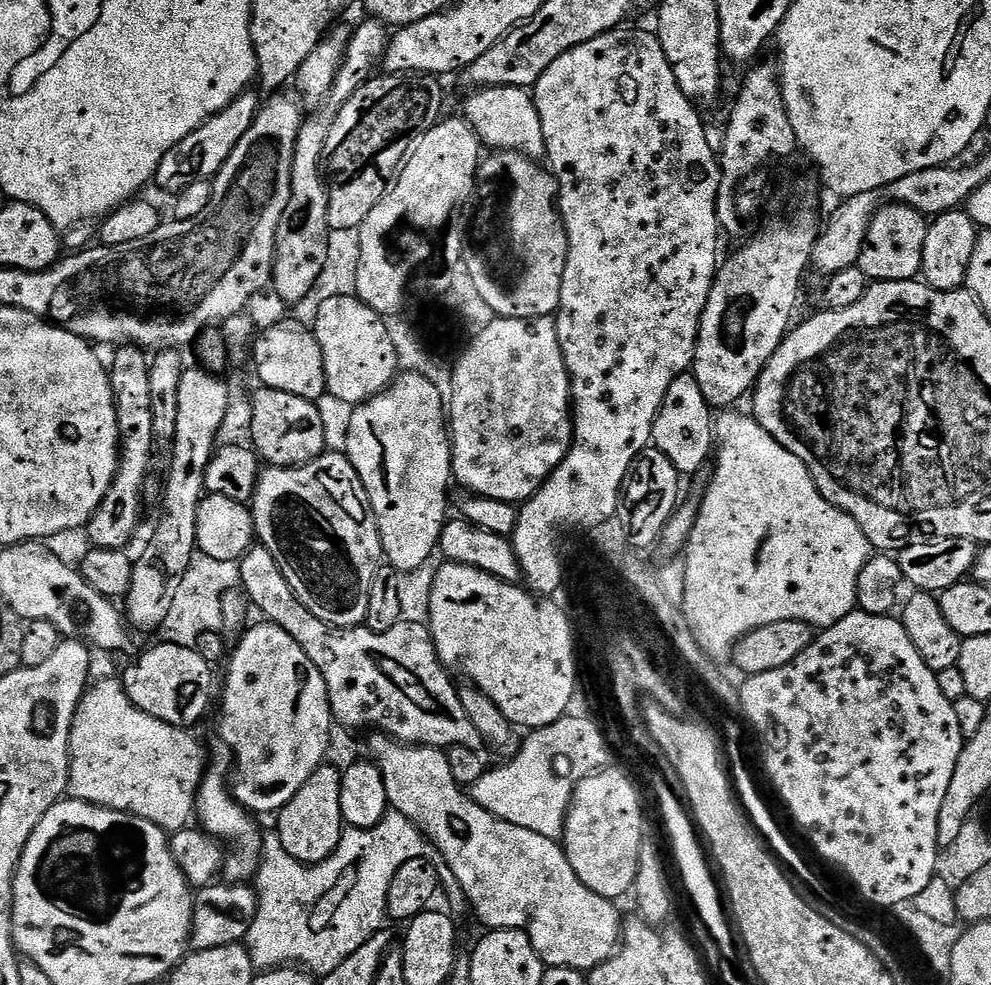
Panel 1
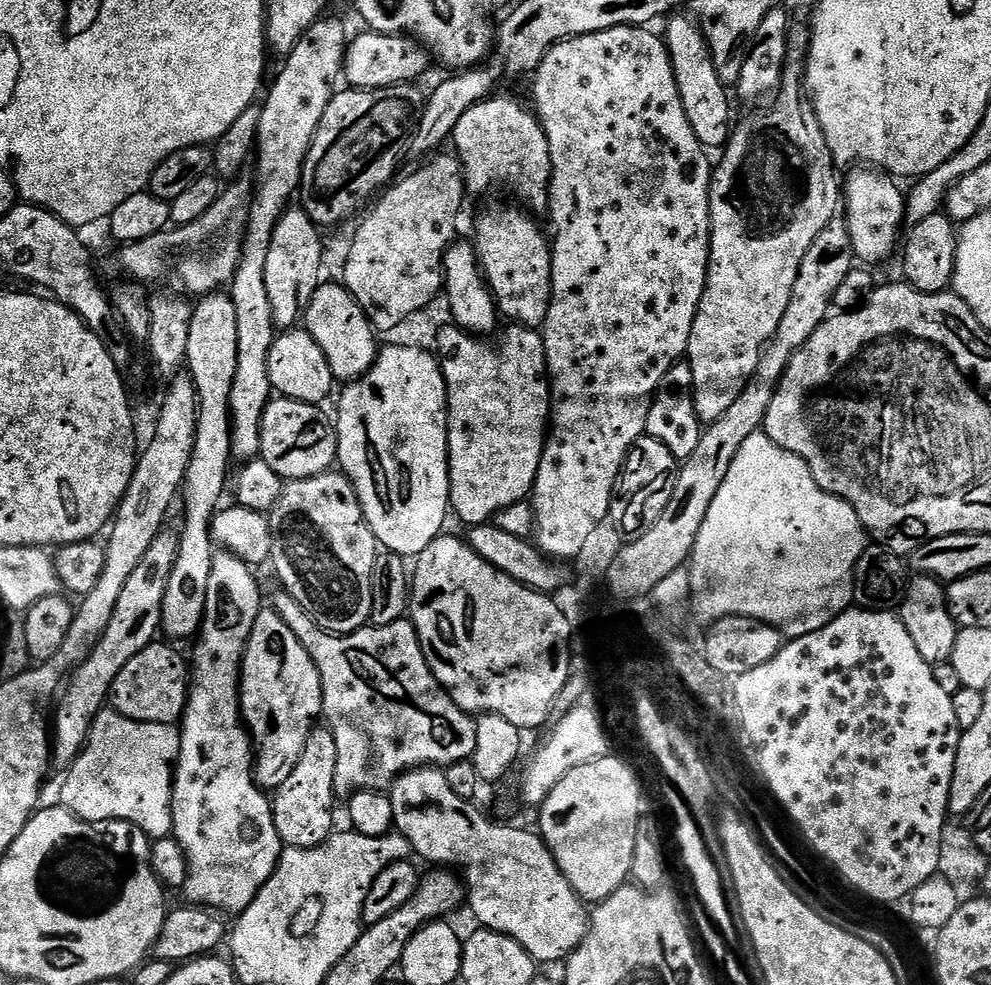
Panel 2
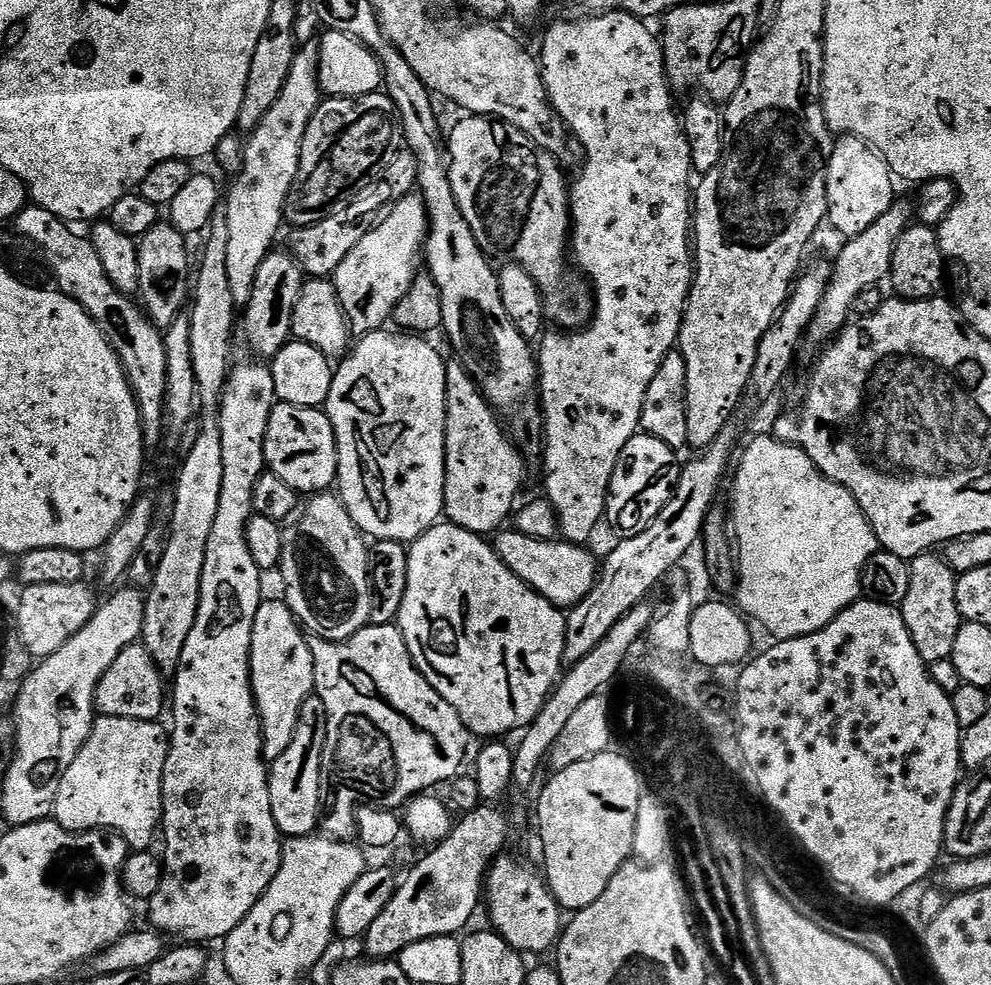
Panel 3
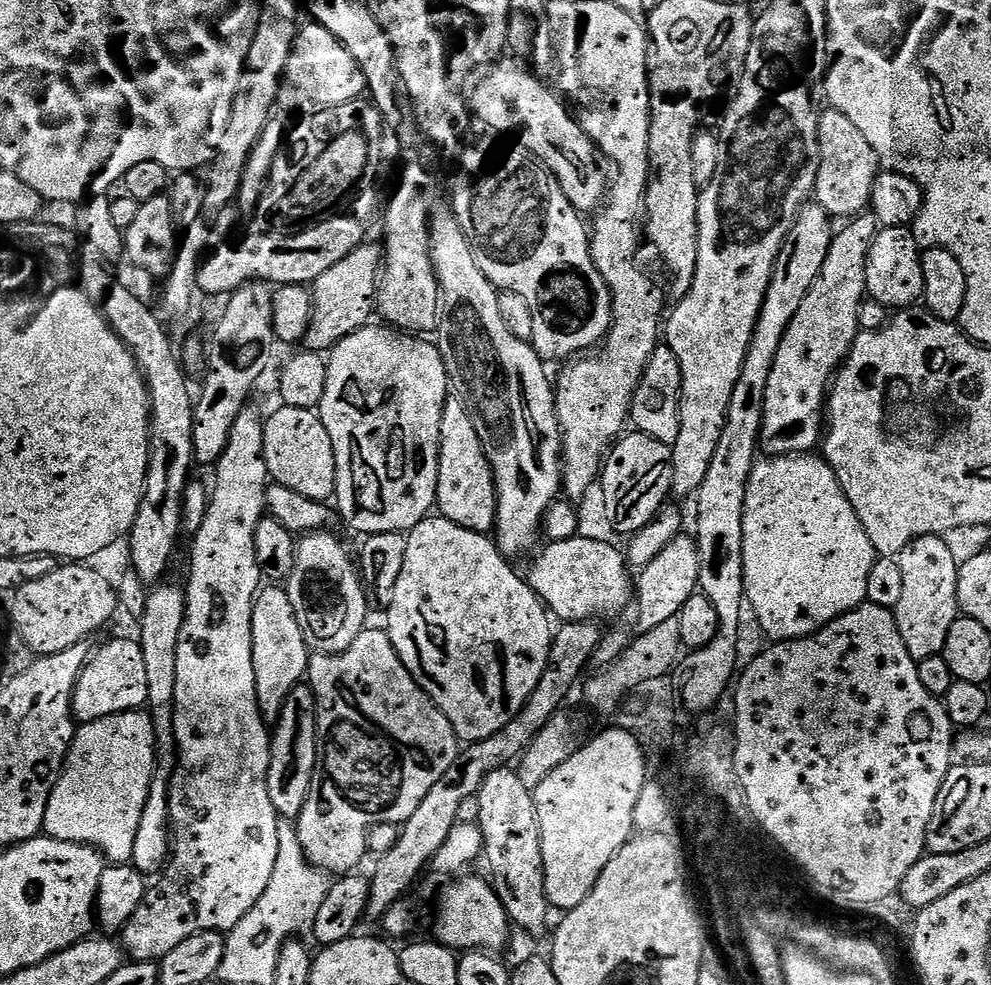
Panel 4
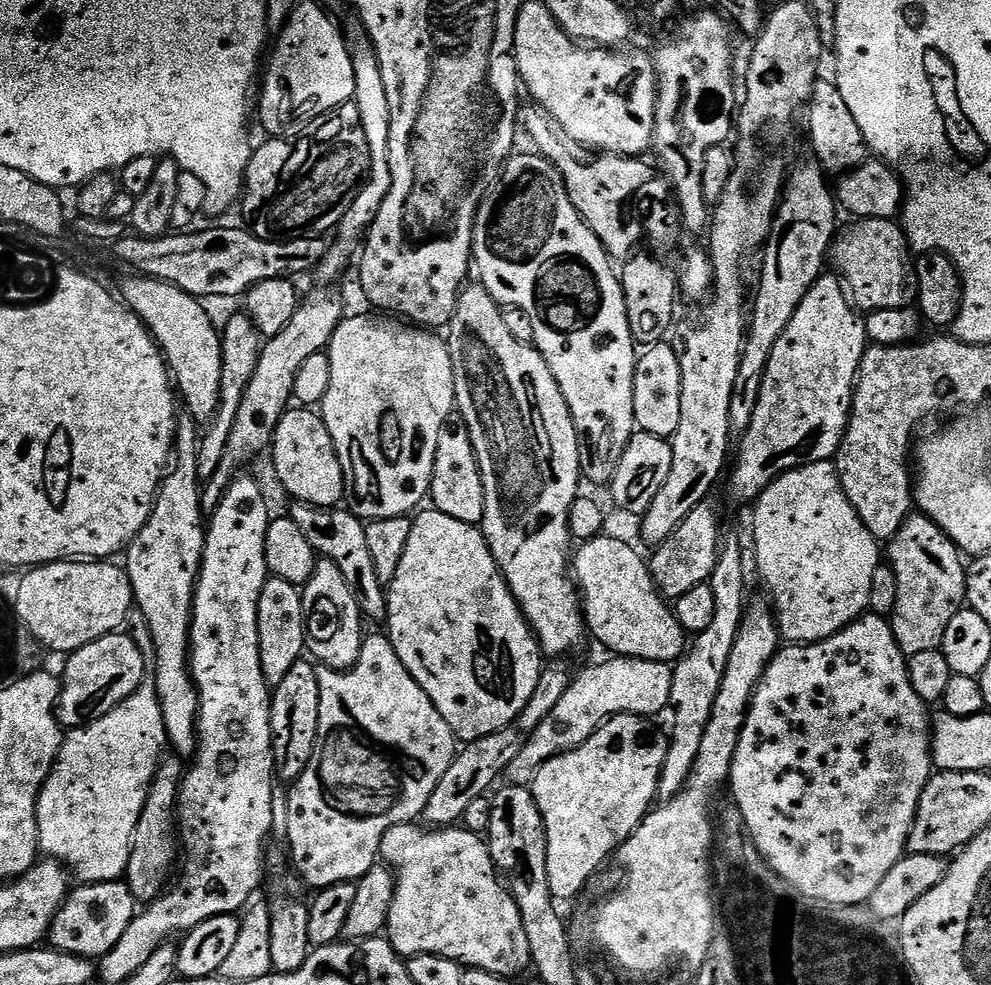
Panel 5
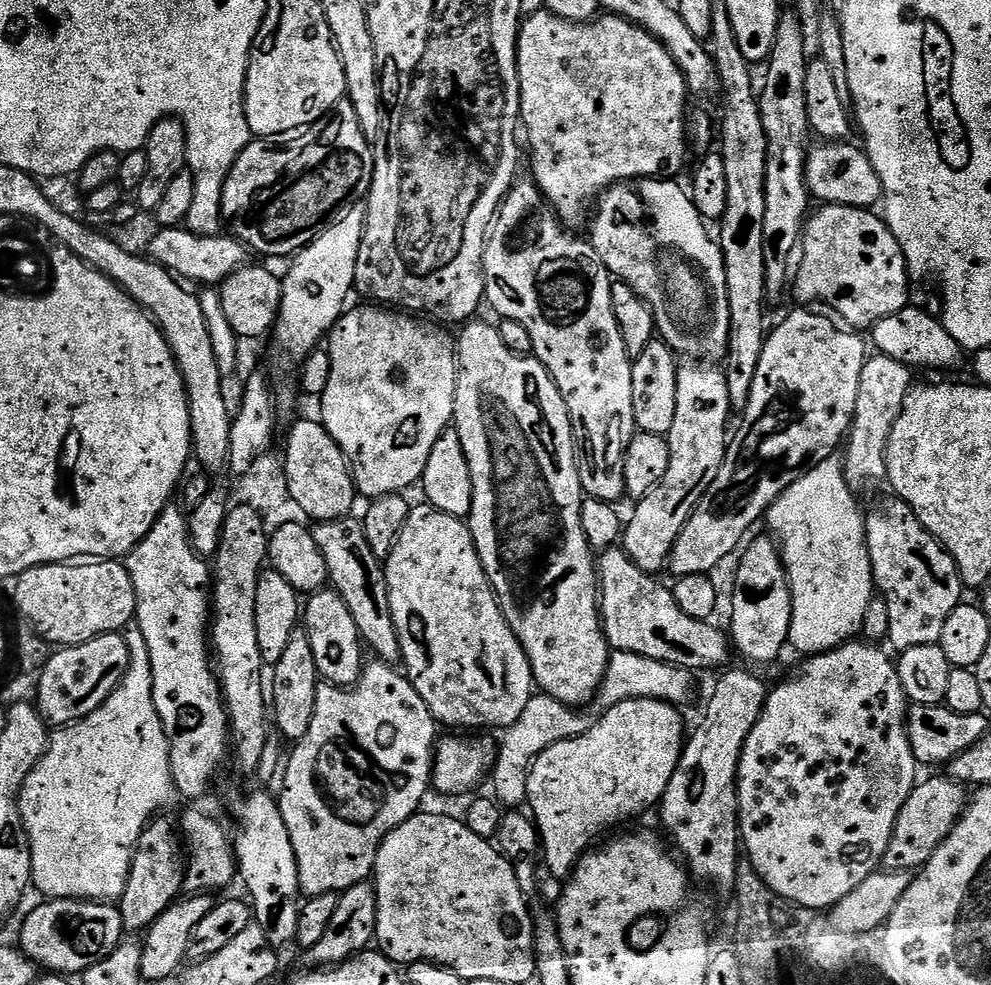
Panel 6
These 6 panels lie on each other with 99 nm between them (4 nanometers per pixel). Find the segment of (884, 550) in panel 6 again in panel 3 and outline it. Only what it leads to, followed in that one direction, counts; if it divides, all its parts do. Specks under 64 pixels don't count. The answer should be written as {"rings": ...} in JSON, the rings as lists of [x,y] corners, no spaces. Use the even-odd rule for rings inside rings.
{"rings":[[[921,554],[911,561],[908,593],[902,601],[906,630],[916,644],[918,654],[926,662],[946,660],[952,654],[952,639],[960,628],[962,617],[956,605],[957,573],[951,564],[933,554]]]}

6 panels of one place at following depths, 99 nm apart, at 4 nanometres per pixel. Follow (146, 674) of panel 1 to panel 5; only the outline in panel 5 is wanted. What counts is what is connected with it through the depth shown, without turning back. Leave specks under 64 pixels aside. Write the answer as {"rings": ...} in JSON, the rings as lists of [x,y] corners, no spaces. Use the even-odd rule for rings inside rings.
{"rings":[[[123,631],[114,632],[111,636],[103,636],[86,646],[79,648],[77,652],[71,653],[64,664],[64,676],[59,677],[60,697],[56,702],[56,719],[60,721],[61,728],[71,730],[74,728],[84,728],[87,724],[92,724],[98,718],[110,714],[114,706],[121,704],[126,698],[130,698],[138,690],[138,686],[145,683],[144,676],[144,656],[140,653],[140,648],[131,640],[124,636]]]}

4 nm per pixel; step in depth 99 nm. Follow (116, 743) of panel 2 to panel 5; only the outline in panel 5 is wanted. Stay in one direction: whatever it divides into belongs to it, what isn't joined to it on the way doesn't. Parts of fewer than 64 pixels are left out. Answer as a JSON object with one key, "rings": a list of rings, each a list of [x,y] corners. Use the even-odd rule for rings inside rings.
{"rings":[[[145,682],[138,686],[138,690],[130,698],[126,698],[110,714],[98,718],[92,724],[87,724],[84,728],[71,729],[64,737],[64,744],[60,747],[60,753],[56,759],[56,764],[44,780],[44,785],[40,787],[40,797],[36,803],[36,817],[38,818],[38,834],[40,835],[40,851],[45,857],[51,858],[64,865],[65,869],[71,870],[81,885],[101,884],[111,880],[121,879],[128,871],[130,862],[130,850],[132,849],[132,835],[138,826],[138,818],[142,814],[142,806],[146,806],[148,788],[152,785],[152,779],[156,773],[156,768],[160,765],[162,757],[166,752],[166,741],[168,735],[164,729],[164,719],[160,709],[160,699],[156,693],[155,683]]]}

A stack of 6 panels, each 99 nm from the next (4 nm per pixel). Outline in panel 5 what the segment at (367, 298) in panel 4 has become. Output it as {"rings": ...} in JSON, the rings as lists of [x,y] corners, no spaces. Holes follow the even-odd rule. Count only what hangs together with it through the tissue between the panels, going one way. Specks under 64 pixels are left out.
{"rings":[[[312,292],[305,300],[303,297],[294,318],[286,322],[284,329],[277,336],[267,337],[260,350],[258,366],[254,366],[254,378],[250,378],[250,386],[246,386],[246,394],[242,394],[242,406],[238,406],[238,418],[234,418],[234,430],[230,430],[230,442],[226,442],[222,466],[218,466],[218,470],[214,470],[214,474],[203,485],[200,504],[205,513],[212,513],[220,505],[228,487],[241,475],[243,468],[240,467],[243,464],[250,463],[259,452],[267,453],[271,449],[278,422],[293,403],[294,378],[298,378],[302,362],[306,362],[310,354],[327,349],[334,330],[345,316],[346,311],[334,293]]]}

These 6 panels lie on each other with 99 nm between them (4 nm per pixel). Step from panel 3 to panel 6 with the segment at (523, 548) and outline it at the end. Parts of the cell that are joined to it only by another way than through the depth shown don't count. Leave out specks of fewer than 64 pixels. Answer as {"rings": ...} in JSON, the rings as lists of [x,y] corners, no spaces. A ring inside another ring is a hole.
{"rings":[[[617,546],[601,551],[598,556],[598,583],[600,586],[600,619],[604,622],[604,633],[608,639],[609,649],[617,652],[633,652],[658,662],[673,664],[679,668],[697,670],[696,668],[723,669],[729,663],[730,636],[727,631],[715,628],[715,623],[695,620],[684,613],[678,602],[674,602],[671,587],[663,584],[651,572],[644,572]]]}

